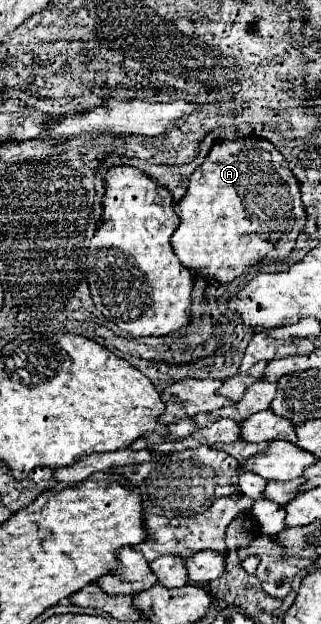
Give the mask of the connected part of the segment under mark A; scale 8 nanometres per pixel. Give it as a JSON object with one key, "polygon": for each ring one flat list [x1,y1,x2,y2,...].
{"polygon":[[265,138,219,140,205,162,191,174,185,196,177,202,181,224,171,236,179,260,195,274,231,282,265,256,283,260,291,254,305,226,299,182,283,154]]}

